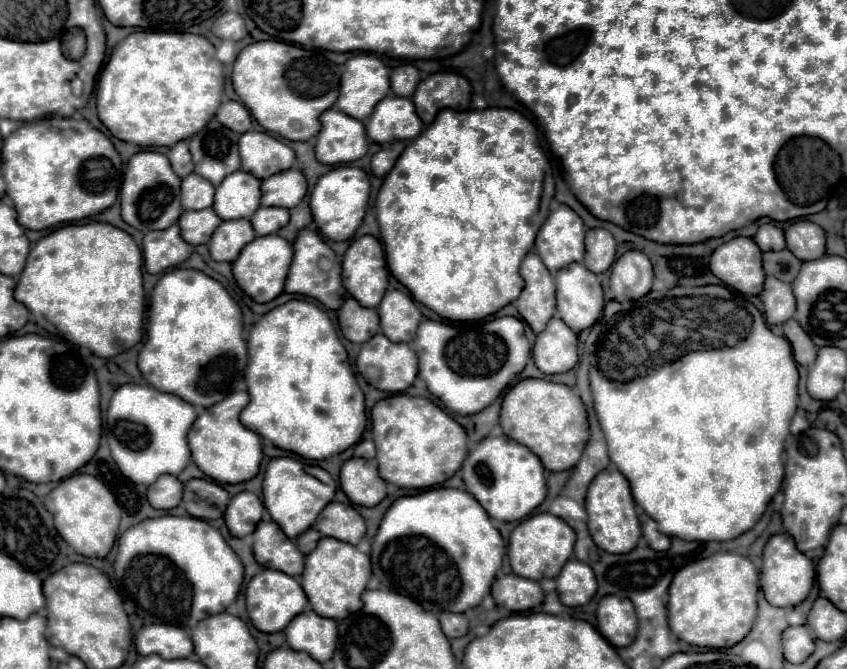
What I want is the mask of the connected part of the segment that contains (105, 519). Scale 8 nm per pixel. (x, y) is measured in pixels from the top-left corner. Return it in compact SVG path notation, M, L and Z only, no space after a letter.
M74 474L60 482L44 500L44 506L54 516L56 530L82 556L106 558L112 550L120 524L120 506L116 497L101 479L90 474Z

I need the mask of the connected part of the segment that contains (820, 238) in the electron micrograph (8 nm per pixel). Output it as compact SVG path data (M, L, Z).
M796 220L786 230L786 248L798 260L818 260L826 252L826 232L808 220Z

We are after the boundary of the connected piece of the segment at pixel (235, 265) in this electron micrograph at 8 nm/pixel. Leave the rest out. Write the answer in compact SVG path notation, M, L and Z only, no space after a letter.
M278 234L272 236L260 236L254 238L250 244L244 246L240 256L232 262L232 274L238 282L238 286L256 302L270 302L284 290L284 280L288 274L288 268L292 264L292 244L284 240Z

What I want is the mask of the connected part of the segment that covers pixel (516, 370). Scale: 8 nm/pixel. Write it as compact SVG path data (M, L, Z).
M502 316L486 322L472 322L466 326L452 326L444 322L424 320L416 334L416 352L420 360L420 378L426 382L428 390L442 400L442 404L458 414L476 414L490 406L502 390L524 370L530 358L530 344L524 336L524 324L518 318Z

